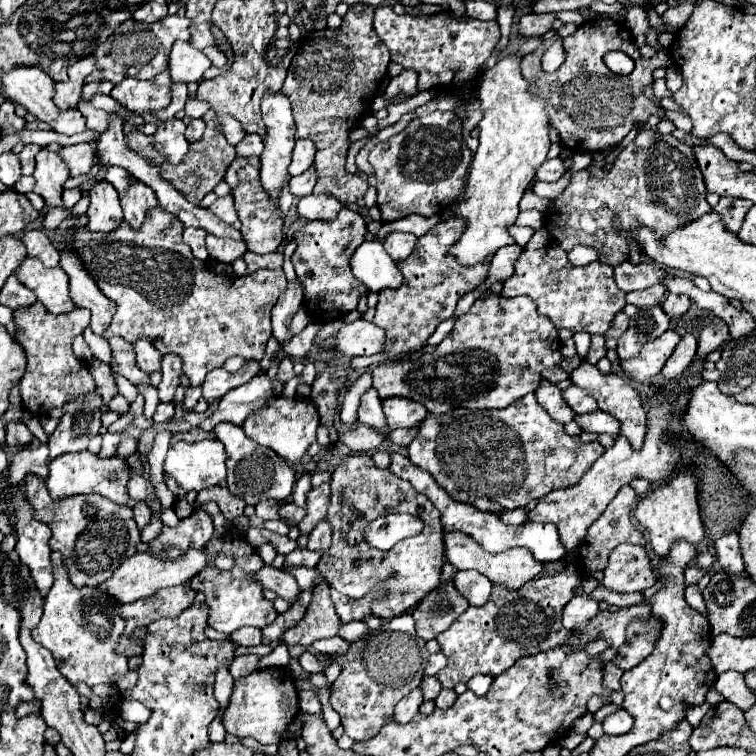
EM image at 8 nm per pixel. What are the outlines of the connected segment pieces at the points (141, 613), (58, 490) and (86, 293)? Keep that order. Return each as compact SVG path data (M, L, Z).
M188 582L188 584L160 590L152 596L140 598L130 604L122 604L120 612L124 614L126 630L116 652L122 652L126 656L142 654L142 646L130 640L132 630L138 626L148 626L150 622L160 618L176 618L184 608L188 608L194 602L194 596L196 592L190 588L190 582Z
M88 450L84 452L74 452L74 454L62 454L58 458L54 458L50 462L50 474L46 478L46 486L52 498L64 498L64 496L72 496L72 494L102 494L106 498L110 498L116 504L128 504L130 496L128 496L128 480L130 480L132 470L128 468L128 464L118 458L118 456L110 456L110 458L100 458L98 454L92 454Z
M62 252L60 266L70 276L72 300L92 312L90 328L92 332L102 335L112 321L116 306L100 292L100 288L96 288L96 282L86 272L82 260L76 260L76 256L68 256L68 252Z

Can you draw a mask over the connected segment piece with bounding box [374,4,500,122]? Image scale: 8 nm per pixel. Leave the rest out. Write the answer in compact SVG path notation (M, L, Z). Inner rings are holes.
M382 4L376 8L376 16L374 16L374 30L378 32L378 36L382 38L382 42L388 46L392 62L398 62L410 70L418 72L418 92L421 90L436 90L440 94L452 94L458 98L458 108L454 110L454 114L466 122L466 106L470 104L474 92L476 92L476 82L482 74L482 66L488 60L488 56L492 54L494 46L500 40L500 30L498 24L494 20L478 20L478 18L458 18L452 12L440 12L440 14L432 14L432 16L398 16L392 6Z

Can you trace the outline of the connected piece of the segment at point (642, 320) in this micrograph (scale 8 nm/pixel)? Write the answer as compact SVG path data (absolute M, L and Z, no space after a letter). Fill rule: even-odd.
M660 306L638 310L630 320L632 320L632 324L630 324L628 332L624 332L624 336L620 338L620 344L616 348L620 360L630 360L630 358L638 356L642 346L646 342L658 338L662 332L666 332L668 324L670 324L670 318L664 314L664 310Z

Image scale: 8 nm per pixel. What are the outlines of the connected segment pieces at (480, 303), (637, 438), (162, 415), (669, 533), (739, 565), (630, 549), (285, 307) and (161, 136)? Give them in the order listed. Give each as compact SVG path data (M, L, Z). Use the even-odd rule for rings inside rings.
M488 296L478 298L470 312L456 318L454 330L444 338L432 354L418 354L410 360L400 360L394 364L382 364L372 370L374 390L382 400L400 396L410 398L428 408L428 412L450 412L452 408L506 408L512 402L524 398L528 392L536 392L540 384L540 374L544 368L562 364L572 370L580 364L580 356L570 358L568 362L560 354L558 348L558 330L556 326L542 314L538 314L534 302L528 296L504 298L504 296Z
M582 360L582 364L572 372L570 380L588 390L596 402L598 402L598 408L612 414L618 422L620 422L620 434L624 434L628 438L628 442L632 444L632 448L642 448L644 444L644 436L646 436L646 428L648 428L648 420L646 420L646 410L642 408L642 400L640 400L640 394L636 392L636 388L622 376L610 372L610 374L602 374L596 364L590 364L588 360Z
M160 402L158 408L156 408L156 412L154 412L154 416L152 416L152 420L154 422L166 422L168 418L172 418L172 414L174 414L174 404Z
M680 474L668 480L666 484L658 486L654 492L646 494L636 510L634 510L638 522L646 528L652 552L656 558L666 558L670 554L670 548L678 540L686 540L688 544L700 544L704 538L704 524L700 520L698 512L698 500L696 500L696 478L692 474Z
M730 532L724 534L716 540L714 544L716 548L716 558L720 562L720 566L732 574L742 574L744 572L744 562L742 562L742 552L738 546L738 534Z
M620 544L612 550L602 584L614 592L642 592L656 582L648 554L642 546Z
M288 284L288 290L272 308L272 336L280 342L280 346L286 346L292 340L290 322L292 316L298 312L302 304L302 290L294 284Z
M172 118L164 124L164 128L158 128L152 136L154 150L164 154L168 164L174 164L174 166L180 164L188 152L188 142L184 138L184 130L186 130L186 124L182 120Z

